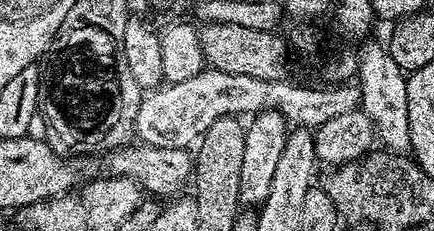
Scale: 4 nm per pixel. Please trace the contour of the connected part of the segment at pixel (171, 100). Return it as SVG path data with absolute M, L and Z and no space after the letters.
M206 68L189 79L170 82L148 92L134 119L134 136L142 144L159 149L187 149L204 135L217 118L225 115L255 115L263 110L276 109L288 122L316 129L334 116L358 108L362 102L360 89L355 83L327 87L331 89L311 89L289 82L261 80L246 73L226 73L217 68Z

